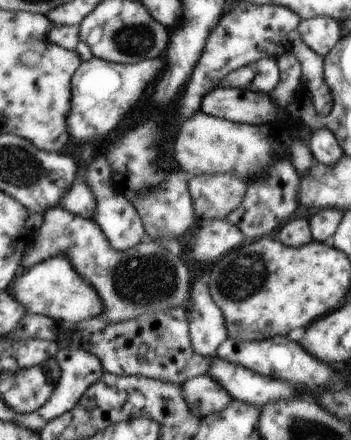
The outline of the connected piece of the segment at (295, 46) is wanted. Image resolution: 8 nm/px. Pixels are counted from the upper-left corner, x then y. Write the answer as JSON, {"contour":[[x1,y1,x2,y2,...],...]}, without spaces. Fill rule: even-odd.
{"contour":[[295,29,287,36,289,52,301,64,301,83,307,84,317,112,328,114,332,108,331,94,323,81,323,57,314,54,305,44]]}

